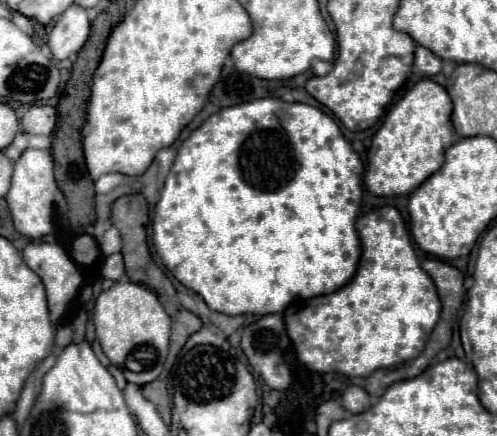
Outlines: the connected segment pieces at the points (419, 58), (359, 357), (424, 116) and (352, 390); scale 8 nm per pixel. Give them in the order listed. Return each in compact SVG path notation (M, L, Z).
M418 45L414 55L416 55L414 65L416 65L422 73L426 73L428 77L432 77L432 75L436 75L436 73L440 71L440 67L442 67L442 59L440 59L440 57L436 57L430 49L426 49L426 47Z
M390 205L378 207L358 217L356 229L362 241L362 259L354 279L330 295L298 301L284 311L288 337L292 339L298 359L318 373L336 371L348 377L366 377L374 369L410 361L420 355L440 317L440 299L434 281L418 263L400 211Z
M420 79L386 115L382 127L372 139L372 145L368 149L368 167L364 175L366 187L376 195L406 195L412 193L428 175L436 173L440 169L440 163L444 161L444 151L454 143L454 127L452 127L452 99L448 91L438 85L434 79Z
M350 385L344 393L342 393L342 405L350 411L350 413L362 413L366 409L370 409L370 397L368 393L358 387L358 385Z

